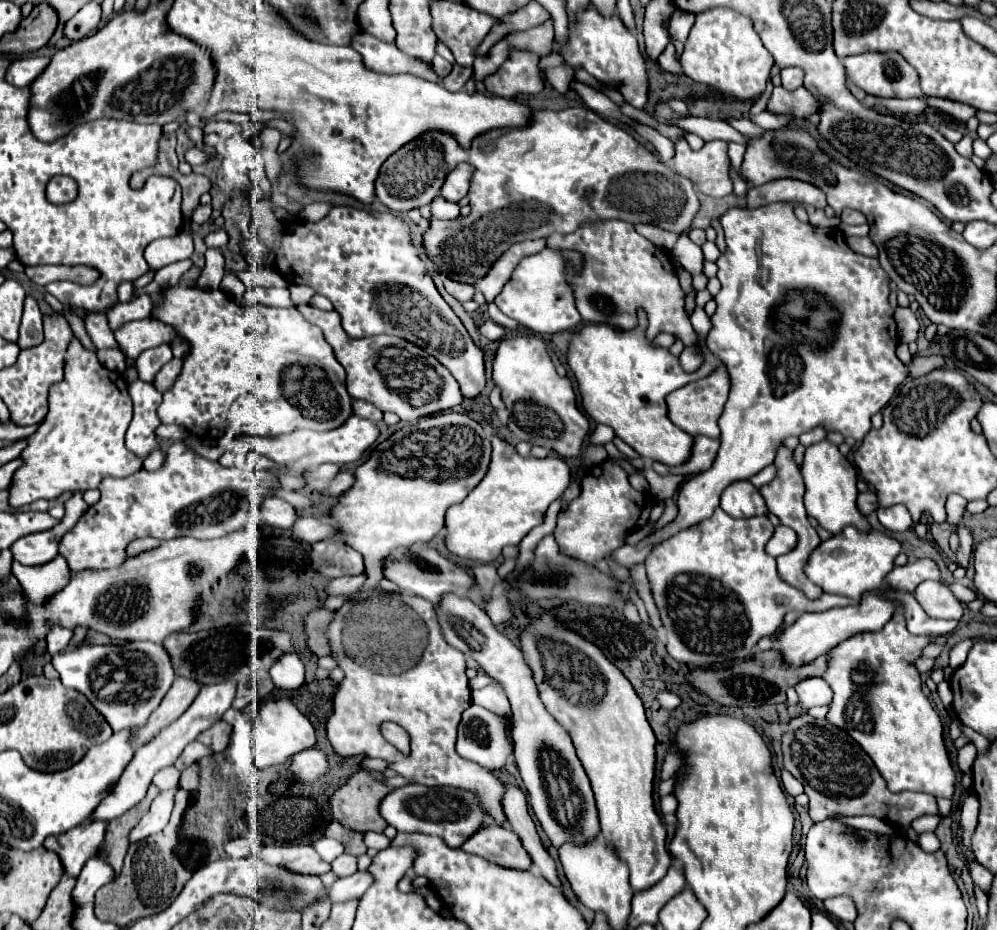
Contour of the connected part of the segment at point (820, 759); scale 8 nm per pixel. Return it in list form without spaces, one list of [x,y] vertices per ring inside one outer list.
[[[808,713],[794,717],[782,737],[782,753],[784,767],[804,785],[804,791],[810,797],[812,821],[824,821],[832,813],[874,815],[908,829],[912,819],[926,813],[938,813],[934,795],[912,791],[890,793],[864,749],[846,731],[830,725],[826,719],[812,719]]]

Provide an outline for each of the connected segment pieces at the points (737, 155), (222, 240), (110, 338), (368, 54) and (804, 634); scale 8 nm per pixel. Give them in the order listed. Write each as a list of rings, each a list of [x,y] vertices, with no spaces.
[[[728,142],[728,156],[730,157],[731,165],[742,179],[744,179],[744,176],[741,172],[741,156],[744,156],[745,151],[745,146]]]
[[[214,229],[206,235],[204,241],[208,247],[226,247],[228,245],[228,231],[226,229]]]
[[[86,313],[84,315],[84,327],[88,337],[92,339],[92,343],[102,349],[102,347],[118,347],[114,333],[108,327],[106,315],[104,313]]]
[[[356,31],[350,43],[364,59],[368,67],[374,71],[398,71],[398,73],[412,73],[422,75],[428,81],[442,81],[428,63],[418,63],[418,59],[408,59],[404,51],[398,51],[396,43],[384,43],[366,31]]]
[[[864,593],[860,605],[856,607],[836,607],[836,609],[822,611],[822,613],[802,613],[790,627],[784,627],[782,633],[776,635],[774,649],[782,653],[784,667],[806,665],[856,633],[880,631],[884,623],[894,615],[894,611],[898,611],[896,603],[886,601],[878,597],[876,593]]]

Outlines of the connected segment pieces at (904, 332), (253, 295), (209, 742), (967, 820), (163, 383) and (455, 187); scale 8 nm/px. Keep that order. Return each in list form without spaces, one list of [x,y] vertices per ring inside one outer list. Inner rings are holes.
[[[897,307],[894,319],[897,324],[900,341],[907,344],[916,341],[920,330],[920,320],[917,313],[910,308]]]
[[[256,287],[256,289],[246,291],[246,299],[254,301],[254,303],[270,305],[270,307],[290,307],[292,305],[288,289],[264,289],[264,287]]]
[[[218,723],[218,725],[212,725],[208,731],[202,731],[198,735],[198,741],[204,743],[206,747],[210,747],[214,753],[218,753],[218,751],[226,749],[230,731],[232,731],[232,727],[228,723]]]
[[[968,795],[966,799],[964,799],[964,803],[962,803],[962,829],[964,829],[964,845],[966,847],[970,847],[970,835],[972,835],[972,831],[976,829],[976,821],[978,821],[978,807],[980,807],[980,803],[978,803],[978,799],[974,797],[974,795]]]
[[[172,359],[172,361],[168,361],[168,363],[160,369],[160,373],[156,375],[154,387],[156,387],[160,393],[164,393],[164,391],[176,381],[180,369],[182,369],[182,361],[180,361],[180,359]]]
[[[458,165],[448,177],[442,187],[442,197],[446,201],[458,203],[466,193],[468,193],[468,183],[470,183],[472,167],[470,165]]]

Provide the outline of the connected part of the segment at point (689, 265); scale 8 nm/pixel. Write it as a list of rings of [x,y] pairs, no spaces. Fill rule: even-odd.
[[[680,235],[674,249],[678,255],[680,265],[690,273],[690,275],[700,275],[702,273],[702,265],[704,265],[704,257],[702,257],[702,249],[698,245],[694,245],[686,235]]]

